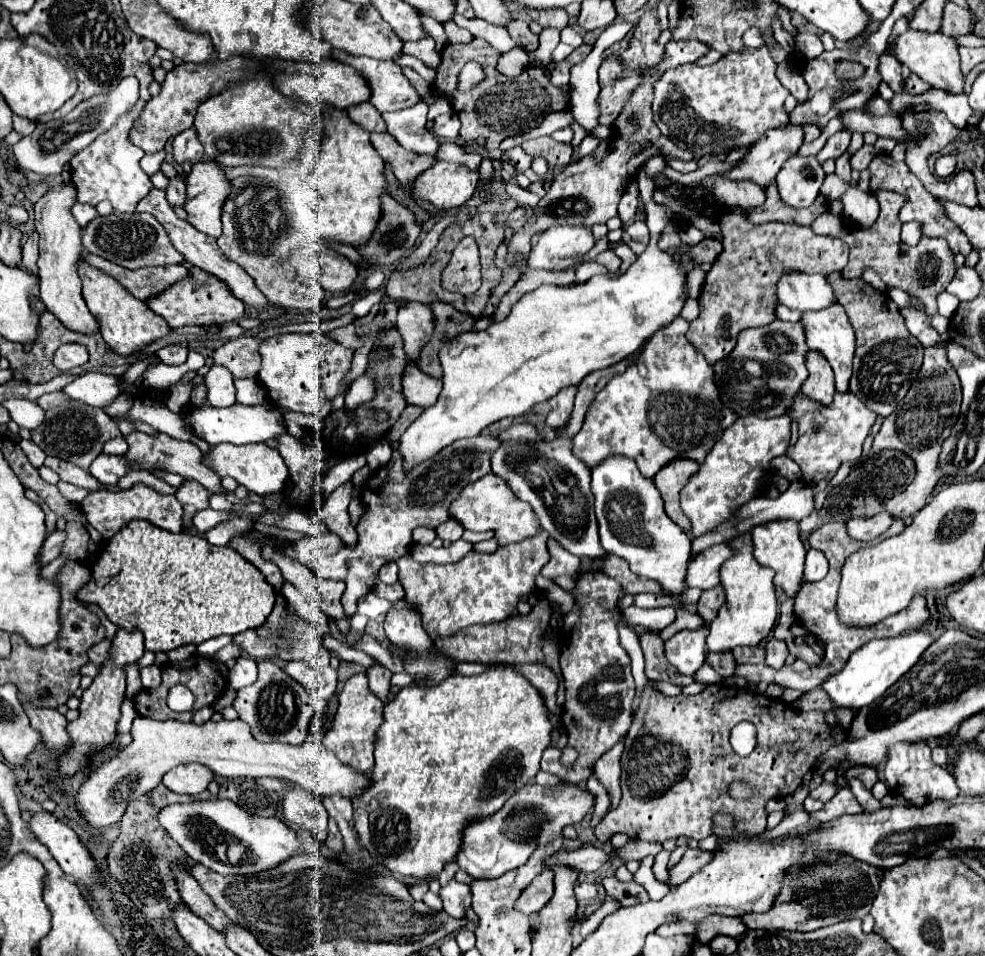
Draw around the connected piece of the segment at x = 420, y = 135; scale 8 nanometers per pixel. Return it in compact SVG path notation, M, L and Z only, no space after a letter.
M419 101L417 105L395 111L395 113L383 113L383 119L387 123L389 135L393 135L399 145L403 145L409 151L417 151L421 155L437 155L437 139L427 129L427 111L429 107Z

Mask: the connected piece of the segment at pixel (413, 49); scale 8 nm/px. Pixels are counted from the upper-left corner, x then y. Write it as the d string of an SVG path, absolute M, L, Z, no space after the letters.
M431 37L421 39L421 41L407 41L405 53L415 55L417 59L421 59L431 69L437 69L437 65L441 63L441 55L435 51L435 41Z

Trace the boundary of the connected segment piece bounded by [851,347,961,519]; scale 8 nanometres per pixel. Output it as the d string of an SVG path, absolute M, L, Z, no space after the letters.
M925 347L925 361L917 379L913 381L913 387L909 389L905 399L897 403L893 413L885 417L881 429L873 437L871 453L857 459L851 467L851 469L861 467L867 459L871 459L873 453L883 449L895 449L913 459L915 479L907 485L907 489L901 495L891 497L885 505L885 509L891 515L895 515L895 519L905 519L915 515L927 503L927 497L931 497L933 489L939 485L941 475L935 471L939 469L941 443L951 435L959 411L961 411L961 383L957 379L957 373L953 371L953 365L949 363L949 357L945 355L945 347Z

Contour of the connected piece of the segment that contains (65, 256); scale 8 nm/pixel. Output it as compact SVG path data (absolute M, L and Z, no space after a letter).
M61 183L59 187L49 189L35 203L35 229L39 233L39 279L41 279L41 299L45 307L71 331L75 333L99 333L99 323L87 309L87 303L81 295L81 279L77 275L77 261L81 259L83 229L75 221L71 207L77 203L77 189L71 183Z

